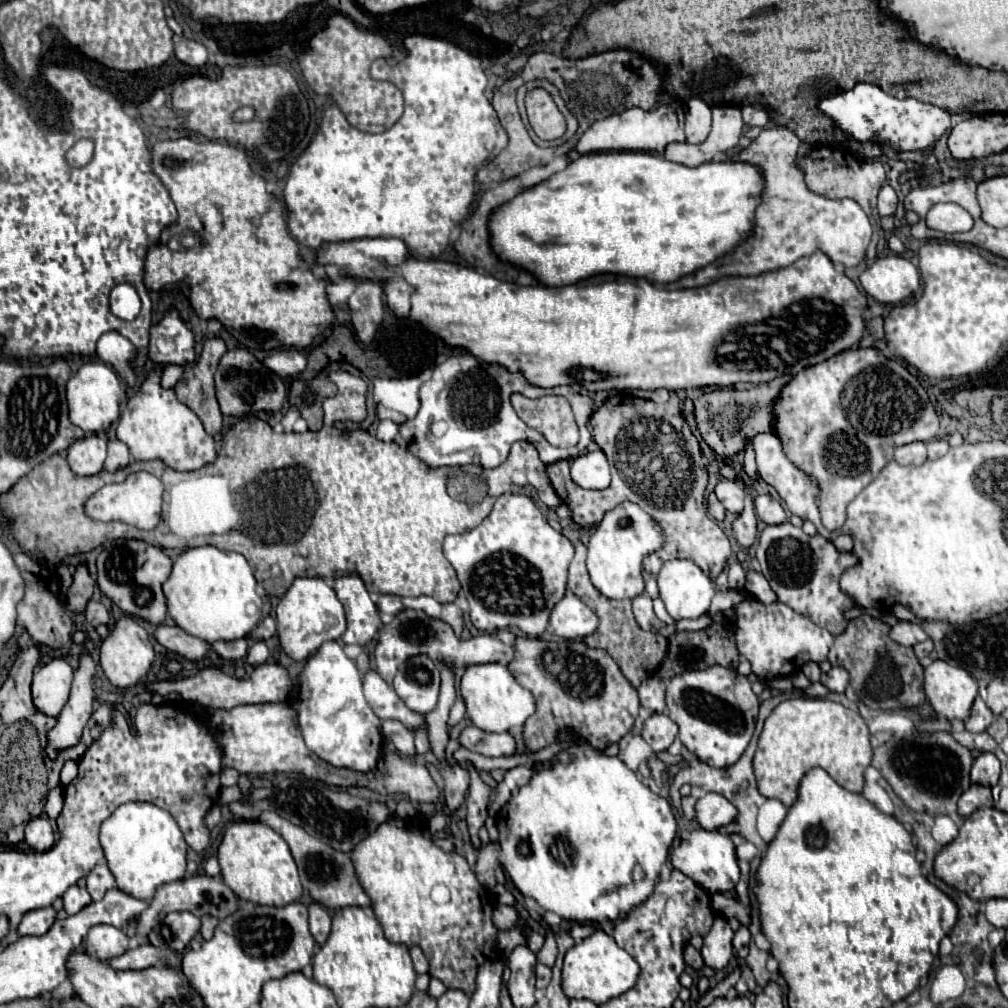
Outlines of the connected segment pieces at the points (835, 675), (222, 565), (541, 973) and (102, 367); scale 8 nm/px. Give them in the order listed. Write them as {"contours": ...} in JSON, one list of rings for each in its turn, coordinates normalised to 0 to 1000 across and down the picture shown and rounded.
{"contours":[[[[827,661],[823,667],[819,667],[819,669],[815,669],[815,679],[819,681],[819,683],[823,683],[825,687],[837,687],[839,685],[839,681],[841,681],[841,667],[837,665],[837,663],[833,663],[833,661]]],[[[198,542],[198,544],[188,544],[177,552],[177,556],[171,562],[169,573],[161,581],[165,599],[167,599],[167,609],[171,615],[188,631],[200,633],[200,635],[236,635],[244,633],[248,625],[260,615],[260,593],[254,587],[254,573],[250,569],[248,560],[244,554],[236,548],[224,548],[216,546],[214,542]]],[[[534,954],[532,956],[532,980],[534,982],[542,980],[546,976],[546,970],[548,970],[548,962],[544,958],[540,958],[540,956]]],[[[87,359],[83,361],[69,377],[67,377],[67,405],[71,421],[79,423],[85,429],[103,429],[111,419],[119,413],[119,375],[111,363],[103,359]]]]}

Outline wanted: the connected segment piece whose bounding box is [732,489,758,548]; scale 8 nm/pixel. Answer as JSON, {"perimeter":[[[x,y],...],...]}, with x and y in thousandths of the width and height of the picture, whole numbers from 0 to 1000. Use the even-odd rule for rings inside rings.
{"perimeter":[[[740,488],[739,501],[736,510],[728,516],[728,532],[732,536],[732,540],[736,544],[744,544],[746,540],[751,537],[752,525],[751,525],[751,513],[748,504],[748,491],[745,488]]]}

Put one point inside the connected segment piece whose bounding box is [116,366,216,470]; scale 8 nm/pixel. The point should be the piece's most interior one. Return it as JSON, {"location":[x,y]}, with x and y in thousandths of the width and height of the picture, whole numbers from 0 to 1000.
{"location":[154,421]}

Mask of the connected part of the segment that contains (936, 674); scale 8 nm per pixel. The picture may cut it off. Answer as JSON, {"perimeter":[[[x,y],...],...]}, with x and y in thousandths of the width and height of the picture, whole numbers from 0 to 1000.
{"perimeter":[[[927,655],[917,665],[917,687],[931,710],[958,714],[970,690],[970,679],[954,663],[942,661],[937,655]]]}

